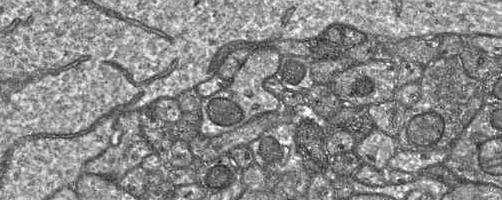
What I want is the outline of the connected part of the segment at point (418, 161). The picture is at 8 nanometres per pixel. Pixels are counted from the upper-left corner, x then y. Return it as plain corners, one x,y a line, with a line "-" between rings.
450,148
429,152
399,149
388,161
387,167
391,170
398,170
417,175
428,167
443,164
449,155

